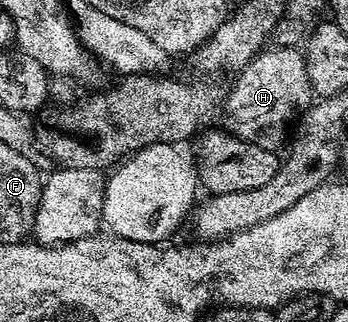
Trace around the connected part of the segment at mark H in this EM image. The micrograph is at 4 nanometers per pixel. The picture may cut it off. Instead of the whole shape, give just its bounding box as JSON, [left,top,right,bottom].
[222,46,313,152]

